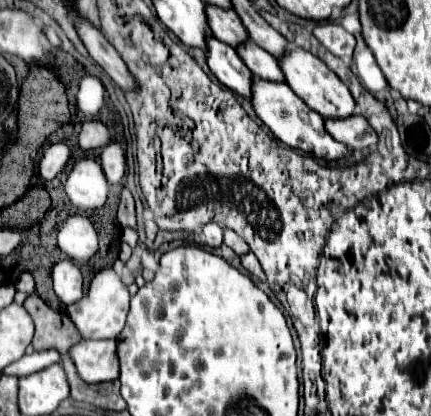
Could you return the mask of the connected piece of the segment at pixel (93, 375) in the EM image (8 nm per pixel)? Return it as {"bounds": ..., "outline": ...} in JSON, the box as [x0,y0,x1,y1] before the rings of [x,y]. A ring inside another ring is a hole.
{"bounds":[70,340,120,382],"outline":[[[86,340],[70,350],[70,356],[84,382],[108,382],[120,374],[114,340]]]}

